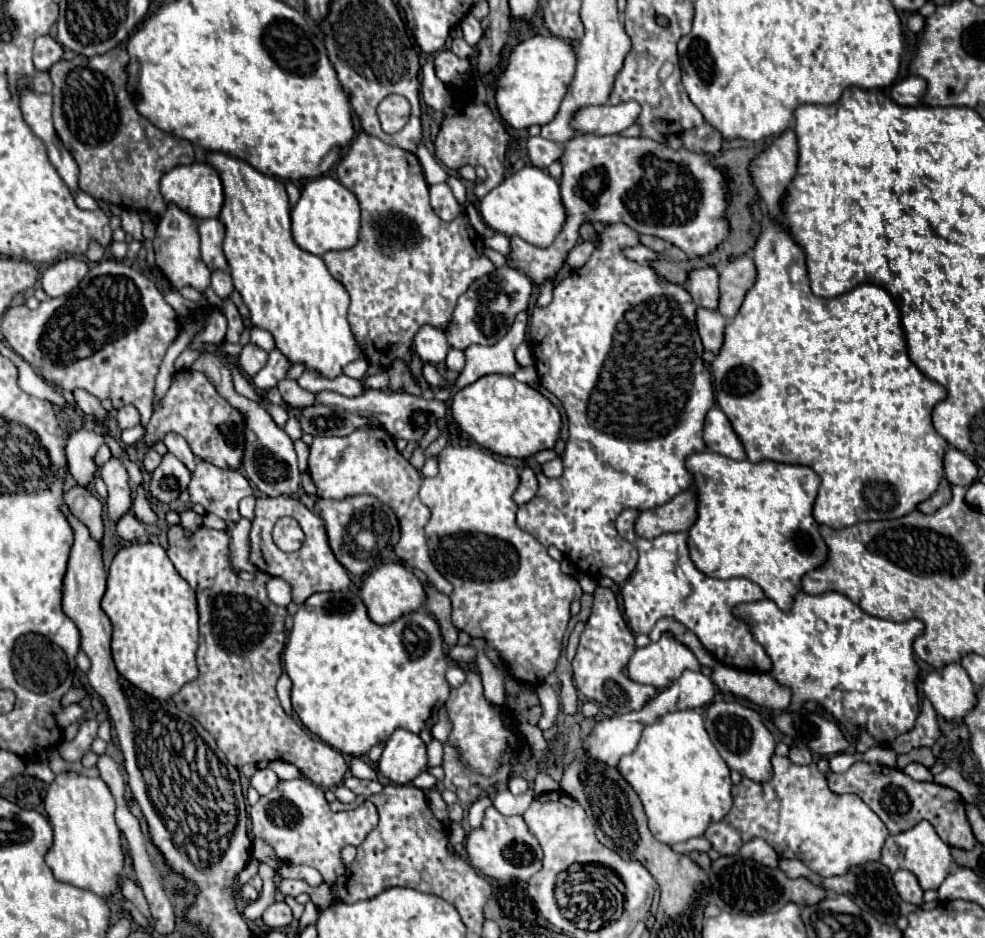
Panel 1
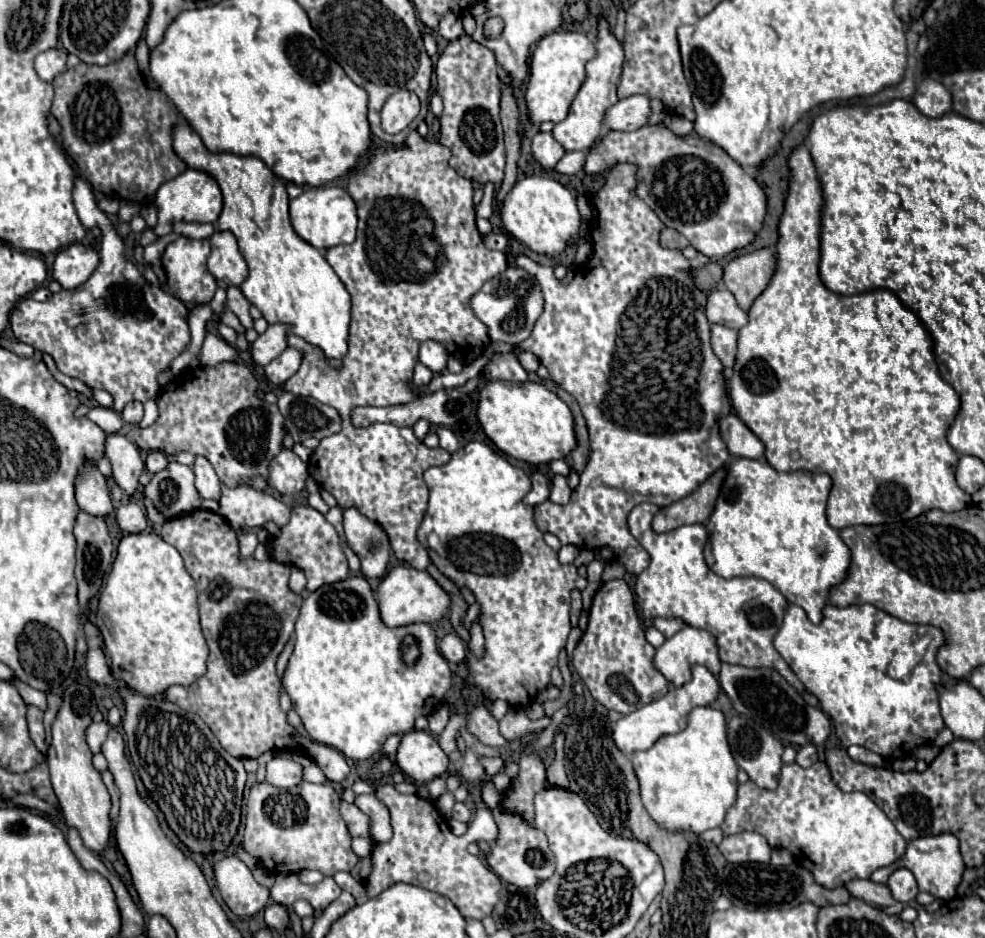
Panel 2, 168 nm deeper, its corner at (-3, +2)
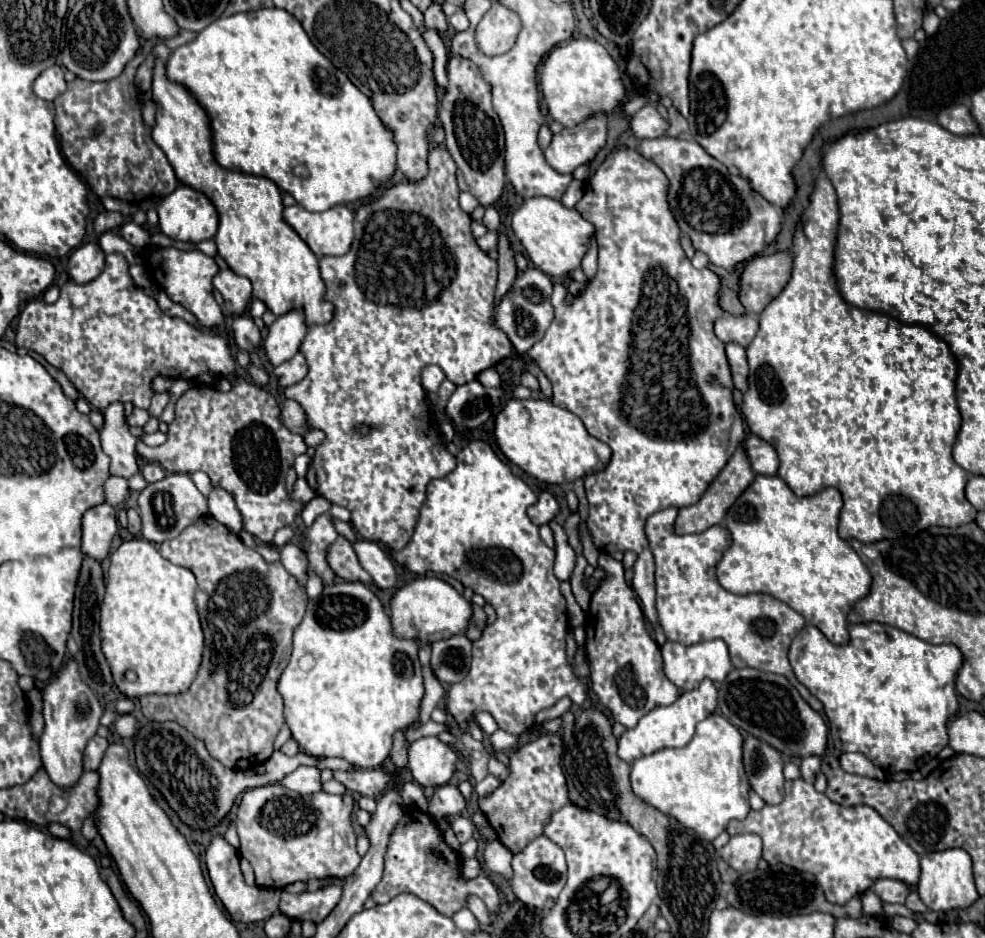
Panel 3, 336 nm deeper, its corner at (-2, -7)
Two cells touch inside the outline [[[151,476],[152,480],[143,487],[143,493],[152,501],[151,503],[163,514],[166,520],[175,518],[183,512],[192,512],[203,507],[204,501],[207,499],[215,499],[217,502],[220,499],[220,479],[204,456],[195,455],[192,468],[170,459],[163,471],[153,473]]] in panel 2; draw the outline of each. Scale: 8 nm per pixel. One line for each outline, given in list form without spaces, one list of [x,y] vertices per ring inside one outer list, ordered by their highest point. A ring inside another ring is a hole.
[[[195,455],[191,469],[194,472],[194,484],[201,500],[215,499],[218,502],[221,494],[221,482],[208,459],[205,459],[204,456]]]
[[[170,459],[163,471],[151,476],[152,480],[143,487],[143,493],[166,520],[203,507],[204,501],[198,494],[194,472],[189,465]]]

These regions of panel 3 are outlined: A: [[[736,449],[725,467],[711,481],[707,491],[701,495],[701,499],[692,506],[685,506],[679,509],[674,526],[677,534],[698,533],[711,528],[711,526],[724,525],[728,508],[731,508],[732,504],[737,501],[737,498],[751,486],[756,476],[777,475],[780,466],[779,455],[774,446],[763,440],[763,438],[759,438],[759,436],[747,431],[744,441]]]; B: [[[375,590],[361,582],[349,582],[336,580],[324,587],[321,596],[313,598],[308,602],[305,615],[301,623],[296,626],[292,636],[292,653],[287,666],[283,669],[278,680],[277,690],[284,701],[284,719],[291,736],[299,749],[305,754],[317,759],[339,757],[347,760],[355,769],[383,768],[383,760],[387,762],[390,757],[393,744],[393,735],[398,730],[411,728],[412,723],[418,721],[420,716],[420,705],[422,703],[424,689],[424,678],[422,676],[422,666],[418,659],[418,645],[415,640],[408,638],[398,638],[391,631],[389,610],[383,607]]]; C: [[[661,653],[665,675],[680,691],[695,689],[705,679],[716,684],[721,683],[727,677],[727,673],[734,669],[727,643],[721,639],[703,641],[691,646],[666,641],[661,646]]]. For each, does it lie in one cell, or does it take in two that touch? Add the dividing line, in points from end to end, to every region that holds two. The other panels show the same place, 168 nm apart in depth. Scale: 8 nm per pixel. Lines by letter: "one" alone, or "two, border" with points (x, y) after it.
A: two, border (742, 443), (750, 466), (758, 474)
B: one
C: one

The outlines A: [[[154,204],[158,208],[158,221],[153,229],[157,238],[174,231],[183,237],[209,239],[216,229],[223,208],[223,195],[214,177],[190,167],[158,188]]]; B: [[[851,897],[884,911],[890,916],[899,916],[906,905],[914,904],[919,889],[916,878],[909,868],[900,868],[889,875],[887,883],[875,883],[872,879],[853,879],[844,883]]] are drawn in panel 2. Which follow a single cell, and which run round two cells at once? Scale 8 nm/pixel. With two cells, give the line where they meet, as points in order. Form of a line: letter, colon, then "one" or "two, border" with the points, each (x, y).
A: two, border (215, 225), (209, 222), (185, 222), (180, 219), (172, 224), (172, 230)
B: two, border (887, 883), (891, 895), (905, 905)

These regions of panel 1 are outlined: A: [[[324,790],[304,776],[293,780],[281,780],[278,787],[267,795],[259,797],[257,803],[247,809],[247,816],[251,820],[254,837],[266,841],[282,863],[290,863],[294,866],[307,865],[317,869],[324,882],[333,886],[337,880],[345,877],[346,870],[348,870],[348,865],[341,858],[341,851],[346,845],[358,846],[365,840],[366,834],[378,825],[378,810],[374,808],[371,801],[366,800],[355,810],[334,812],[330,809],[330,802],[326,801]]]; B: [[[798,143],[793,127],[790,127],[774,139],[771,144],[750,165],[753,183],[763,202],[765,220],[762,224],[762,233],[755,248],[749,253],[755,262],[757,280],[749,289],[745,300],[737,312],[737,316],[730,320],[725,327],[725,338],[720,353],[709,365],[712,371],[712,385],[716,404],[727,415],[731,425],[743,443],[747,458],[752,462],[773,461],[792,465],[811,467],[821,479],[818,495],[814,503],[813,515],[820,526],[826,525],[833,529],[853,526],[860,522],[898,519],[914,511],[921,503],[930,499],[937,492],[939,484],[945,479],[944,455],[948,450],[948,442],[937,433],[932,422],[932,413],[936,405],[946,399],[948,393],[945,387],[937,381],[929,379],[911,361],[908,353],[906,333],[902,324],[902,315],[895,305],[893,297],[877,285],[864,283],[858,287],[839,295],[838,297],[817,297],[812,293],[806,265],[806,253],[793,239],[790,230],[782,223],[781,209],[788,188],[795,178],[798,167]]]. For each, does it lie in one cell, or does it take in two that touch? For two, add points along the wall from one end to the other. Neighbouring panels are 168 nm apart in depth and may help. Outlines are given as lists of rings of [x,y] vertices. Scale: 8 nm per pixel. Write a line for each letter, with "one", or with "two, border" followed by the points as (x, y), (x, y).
A: one
B: one

